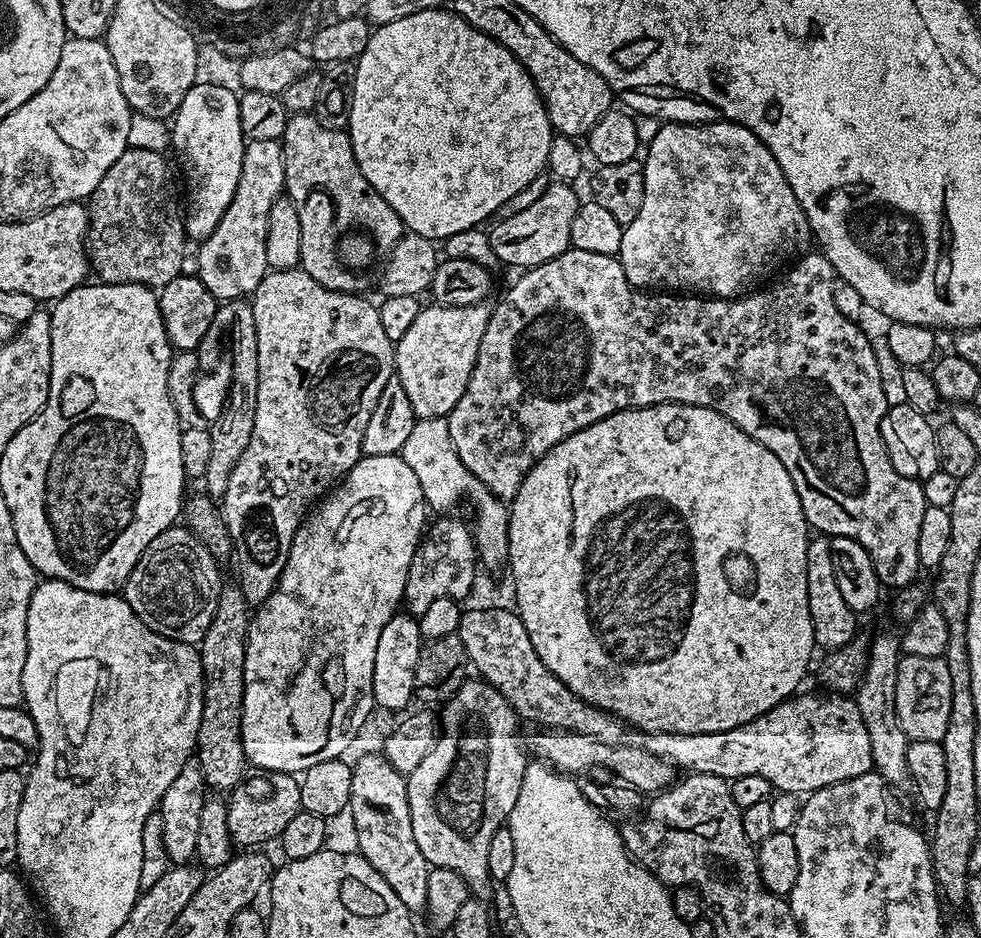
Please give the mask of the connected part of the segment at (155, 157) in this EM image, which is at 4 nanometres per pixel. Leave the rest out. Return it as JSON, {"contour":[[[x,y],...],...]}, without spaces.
{"contour":[[[129,148],[122,158],[106,170],[102,182],[90,199],[88,209],[88,263],[95,279],[102,284],[141,284],[153,290],[164,287],[175,276],[181,275],[184,264],[184,208],[182,192],[178,180],[172,177],[172,168],[168,165],[164,152],[155,152],[145,148]]]}

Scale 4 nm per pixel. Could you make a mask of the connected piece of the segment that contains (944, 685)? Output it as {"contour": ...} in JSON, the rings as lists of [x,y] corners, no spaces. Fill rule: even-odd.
{"contour":[[[904,656],[898,666],[896,705],[898,706],[898,722],[902,722],[902,730],[908,735],[909,741],[943,741],[946,734],[946,722],[950,722],[950,670],[948,669],[947,660],[943,658]]]}

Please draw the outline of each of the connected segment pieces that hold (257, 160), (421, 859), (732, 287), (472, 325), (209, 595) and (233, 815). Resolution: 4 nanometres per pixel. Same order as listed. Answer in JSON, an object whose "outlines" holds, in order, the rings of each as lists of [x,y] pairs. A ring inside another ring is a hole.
{"outlines":[[[[247,141],[238,190],[234,190],[234,198],[230,198],[230,206],[226,206],[226,214],[222,214],[218,226],[198,244],[200,253],[196,256],[195,271],[217,301],[251,297],[270,270],[266,262],[266,218],[270,218],[270,206],[281,199],[284,191],[283,143]]],[[[379,751],[368,752],[352,764],[352,785],[347,811],[358,832],[360,855],[386,878],[386,886],[398,894],[402,906],[413,914],[423,913],[428,907],[426,889],[430,878],[428,859],[414,842],[414,826],[410,822],[408,781]]],[[[726,119],[706,124],[664,122],[646,152],[642,210],[634,222],[624,225],[618,257],[633,288],[734,300],[809,251],[814,240],[812,227],[782,174],[782,166],[746,126]]],[[[487,303],[461,308],[431,307],[421,307],[418,318],[414,318],[404,337],[394,344],[396,349],[394,375],[402,382],[406,398],[410,398],[410,406],[414,406],[417,420],[446,418],[452,413],[454,406],[458,406],[458,398],[466,394],[466,386],[470,382],[470,374],[478,358],[478,346],[482,346],[482,334],[486,334],[486,326],[492,317],[492,308]]],[[[173,526],[166,529],[138,558],[130,578],[124,583],[122,595],[124,600],[132,607],[134,614],[150,626],[158,634],[183,644],[199,645],[200,639],[210,630],[210,622],[214,618],[214,610],[218,606],[218,598],[222,587],[220,572],[216,569],[217,557],[211,556],[207,548],[188,531],[184,526]]],[[[256,770],[245,775],[239,786],[232,789],[226,803],[233,845],[252,850],[257,846],[267,845],[269,841],[275,841],[282,834],[282,830],[286,830],[290,818],[302,811],[300,781],[291,772]]]]}

